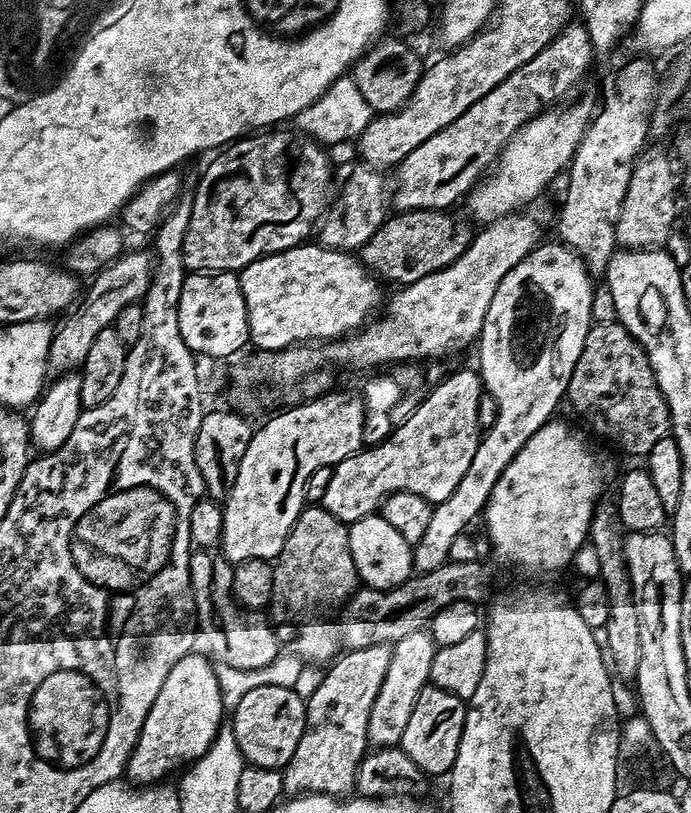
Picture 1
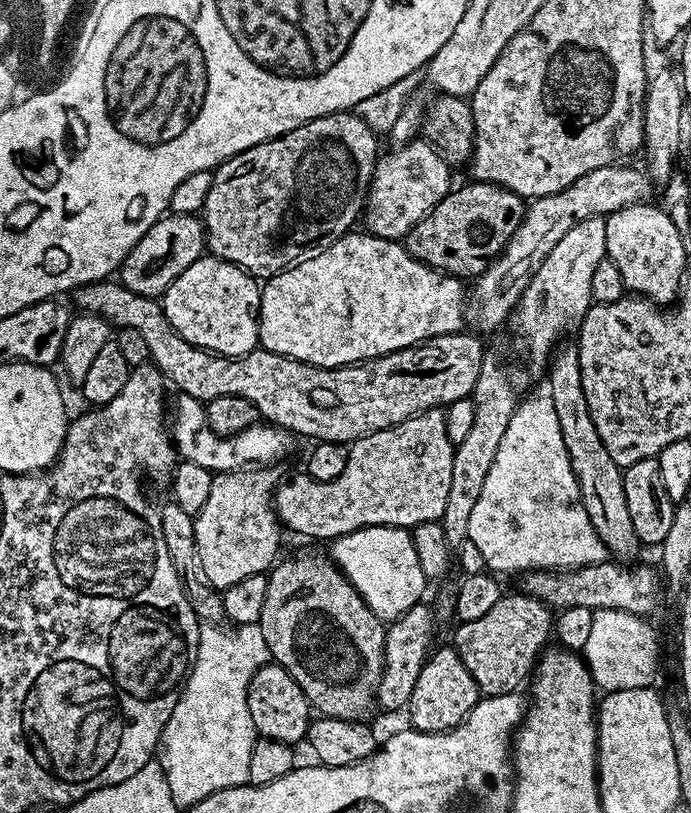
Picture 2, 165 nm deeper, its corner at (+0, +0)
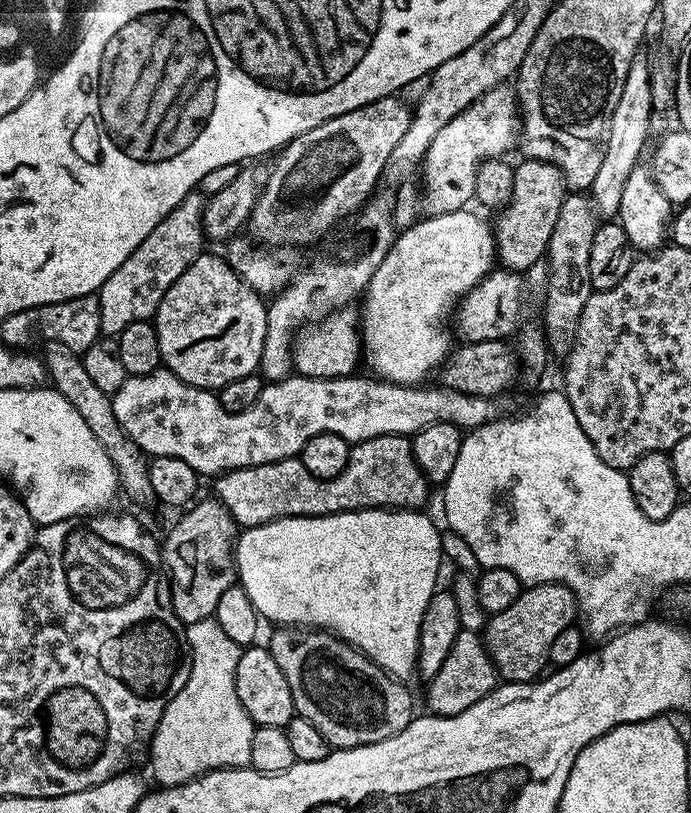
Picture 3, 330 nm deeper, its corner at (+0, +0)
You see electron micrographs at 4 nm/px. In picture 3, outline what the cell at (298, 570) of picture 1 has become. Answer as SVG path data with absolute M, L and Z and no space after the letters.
M280 626L273 632L276 633L266 647L278 662L278 670L286 674L296 715L311 722L333 749L370 746L394 738L413 720L409 685L384 672L358 648L330 632L299 632L292 626Z

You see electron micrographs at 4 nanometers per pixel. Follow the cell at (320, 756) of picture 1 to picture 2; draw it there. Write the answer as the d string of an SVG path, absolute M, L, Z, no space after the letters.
M427 603L415 604L402 613L397 620L391 621L384 629L384 672L380 675L380 687L376 690L377 705L384 708L407 709L410 694L414 694L414 682L422 674L422 666L433 651L432 624L434 612Z

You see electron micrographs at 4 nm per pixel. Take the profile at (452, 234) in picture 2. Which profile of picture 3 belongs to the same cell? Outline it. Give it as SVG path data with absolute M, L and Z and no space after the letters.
M531 158L521 161L520 165L517 163L512 169L514 190L508 207L494 220L494 235L499 263L509 272L523 274L530 266L534 266L534 262L547 257L550 234L554 234L554 225L562 210L566 185L564 173L558 170L558 166Z

